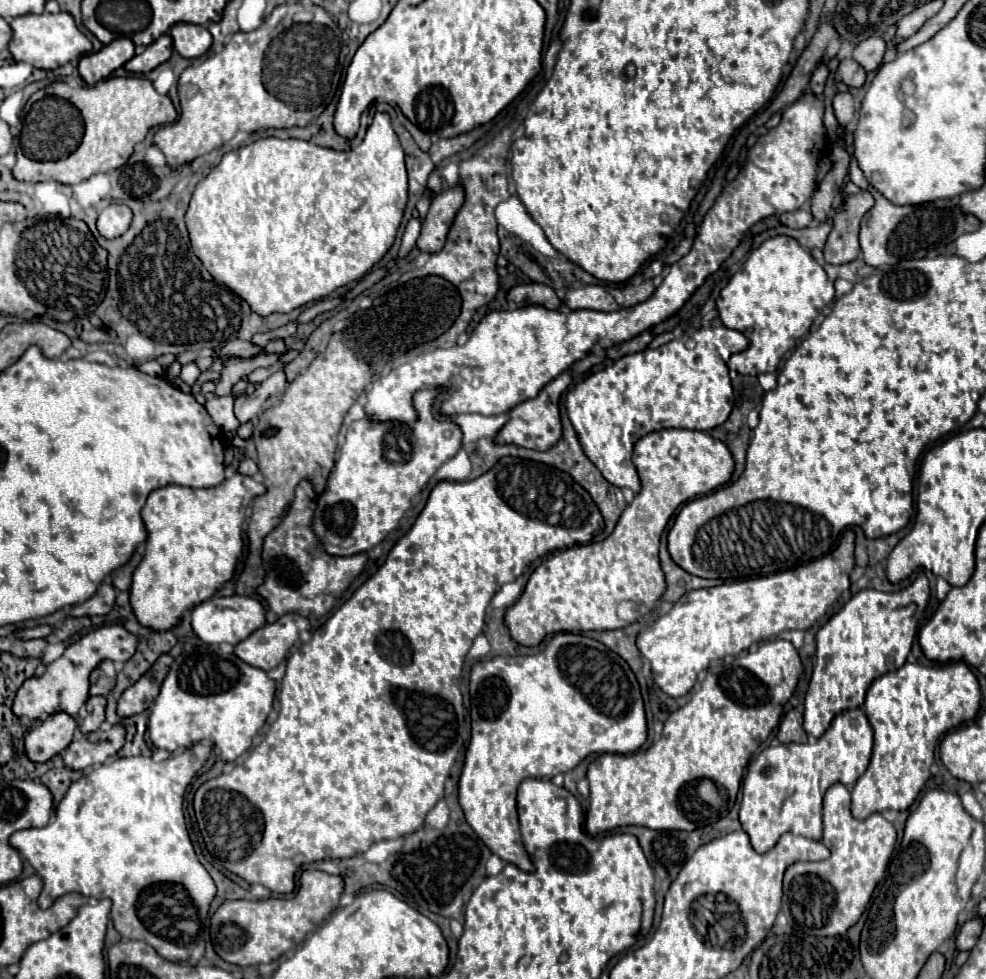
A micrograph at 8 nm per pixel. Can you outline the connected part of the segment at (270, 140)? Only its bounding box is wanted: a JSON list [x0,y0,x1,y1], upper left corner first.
[186,113,408,317]

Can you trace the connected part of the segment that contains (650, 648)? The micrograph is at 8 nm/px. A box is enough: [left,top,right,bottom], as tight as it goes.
[636,531,854,697]

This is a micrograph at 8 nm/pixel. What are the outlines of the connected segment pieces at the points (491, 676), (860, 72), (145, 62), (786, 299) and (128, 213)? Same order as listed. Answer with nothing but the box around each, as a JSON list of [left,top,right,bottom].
[[458,633,648,871],[838,59,866,87],[124,35,172,73],[716,235,834,375],[98,203,132,239]]

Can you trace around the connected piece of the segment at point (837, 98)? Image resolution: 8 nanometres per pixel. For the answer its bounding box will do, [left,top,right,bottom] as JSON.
[832,91,854,131]

